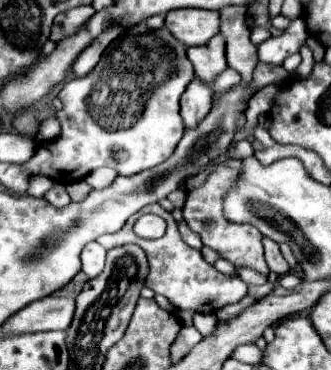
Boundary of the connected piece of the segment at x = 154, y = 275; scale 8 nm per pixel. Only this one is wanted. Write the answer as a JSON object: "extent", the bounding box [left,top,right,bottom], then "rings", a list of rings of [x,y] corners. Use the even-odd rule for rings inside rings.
{"extent":[97,203,247,313],"rings":[[[159,203],[147,205],[145,209],[141,209],[139,213],[131,215],[127,219],[127,223],[123,225],[123,229],[119,229],[117,233],[111,235],[101,235],[97,239],[99,245],[103,245],[105,249],[113,249],[119,245],[139,245],[147,259],[149,259],[149,281],[145,283],[149,289],[153,289],[159,295],[165,295],[173,307],[177,309],[189,309],[195,313],[217,313],[221,307],[229,305],[229,303],[237,303],[247,295],[247,285],[239,279],[239,277],[231,277],[231,275],[223,275],[219,271],[215,271],[213,265],[209,265],[199,249],[189,247],[181,235],[177,235],[177,221],[173,219],[173,215],[169,211],[165,211]],[[143,213],[157,213],[167,221],[167,233],[161,239],[141,239],[133,233],[133,223],[143,215]]]}

